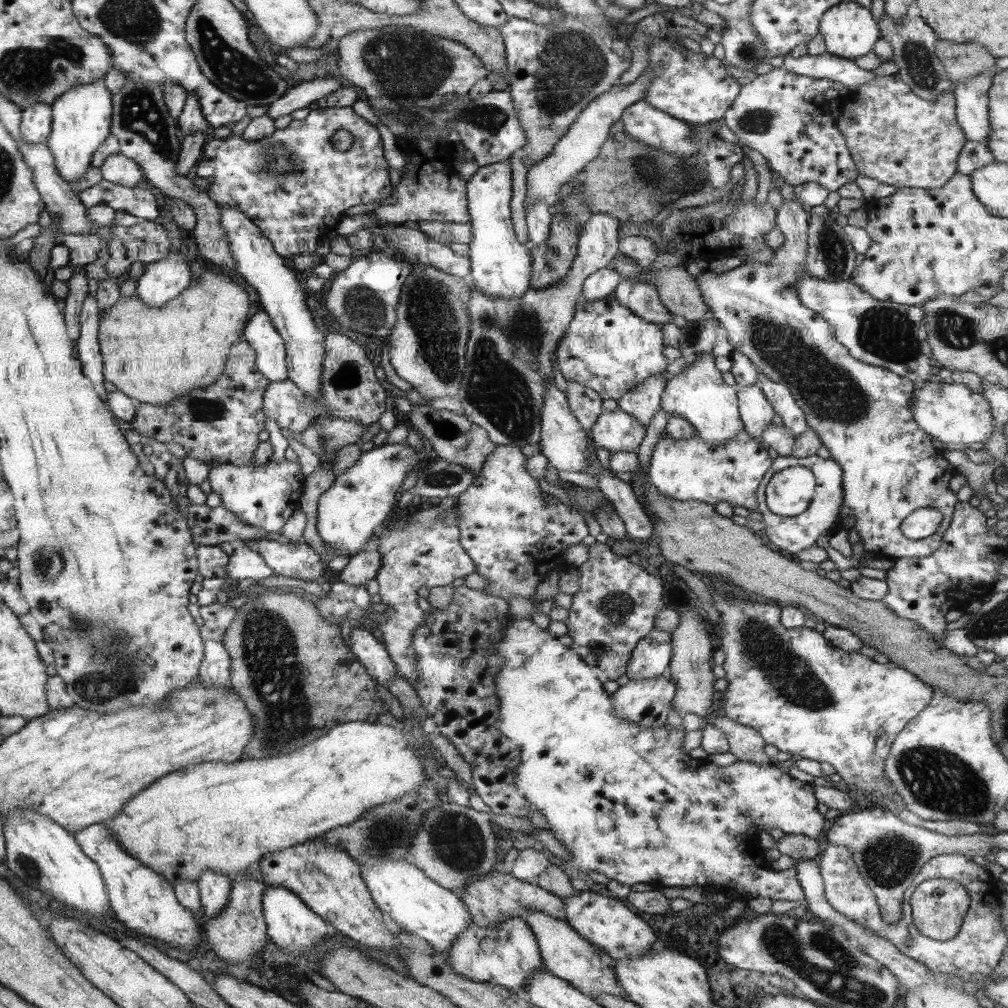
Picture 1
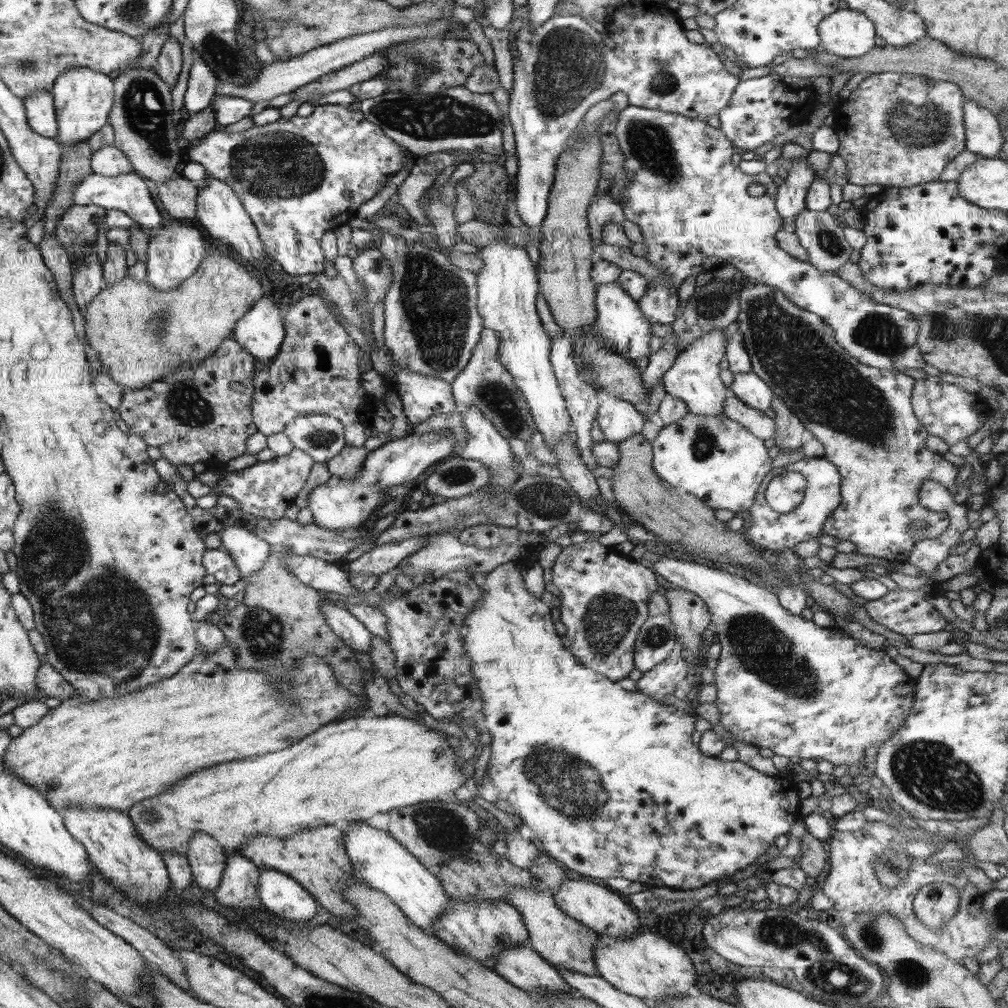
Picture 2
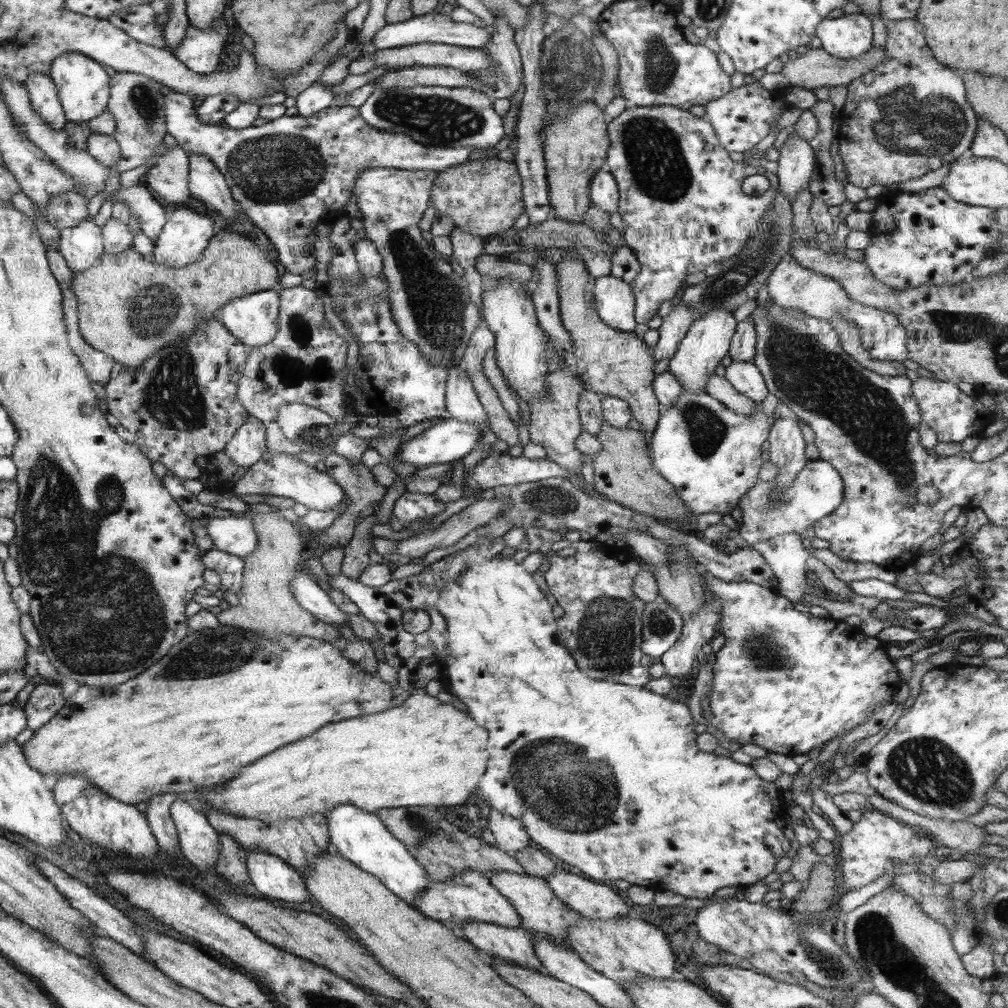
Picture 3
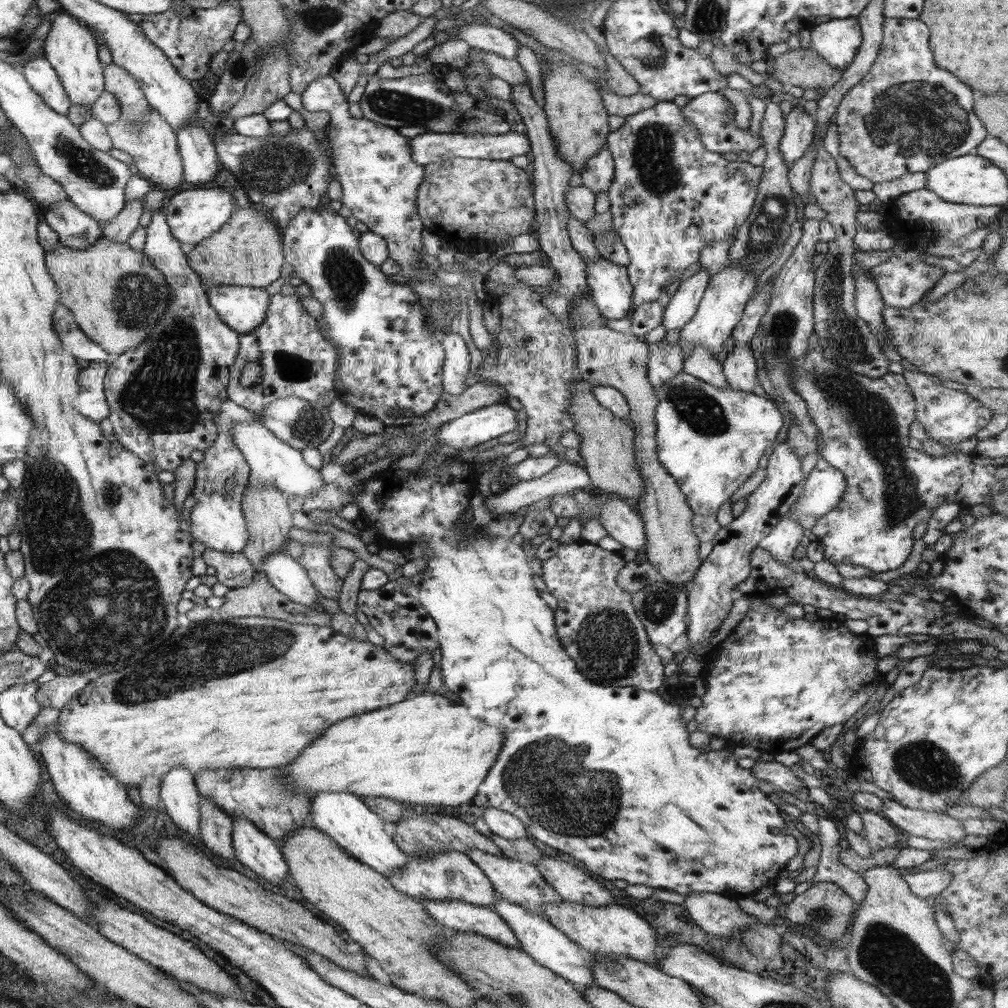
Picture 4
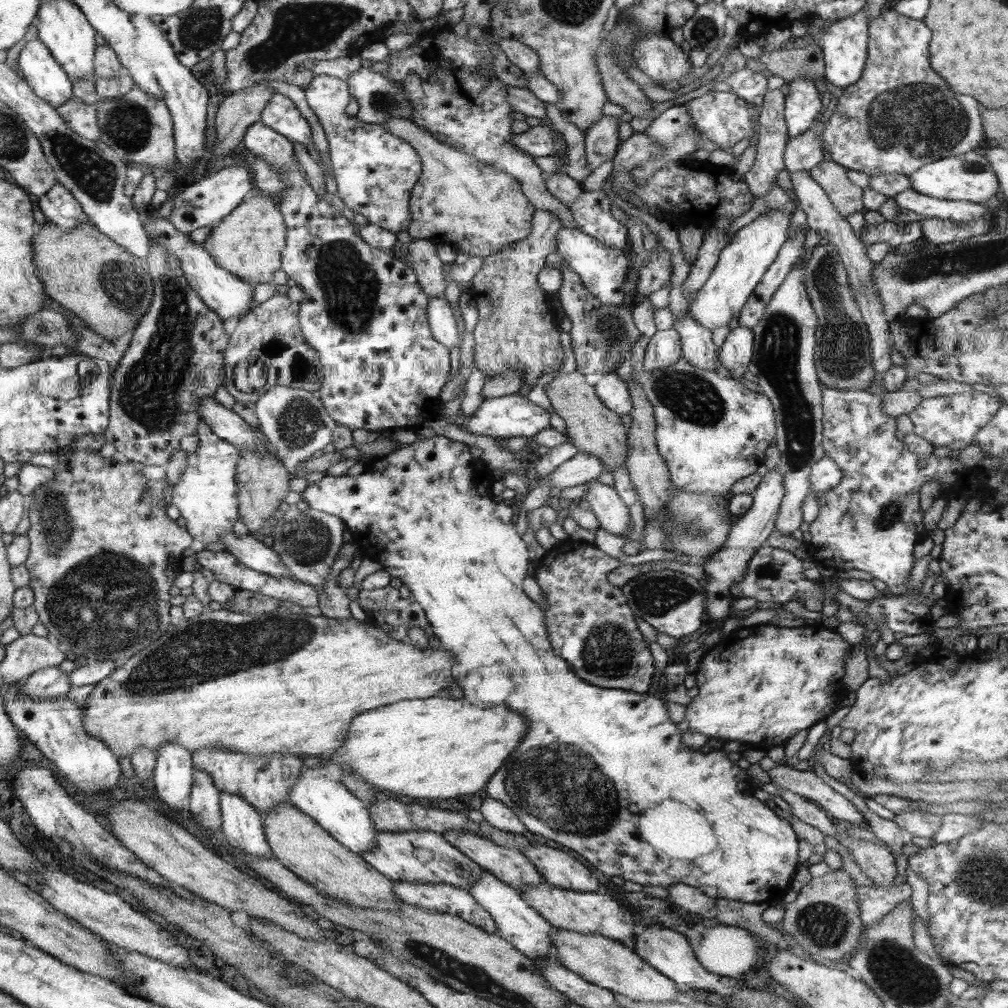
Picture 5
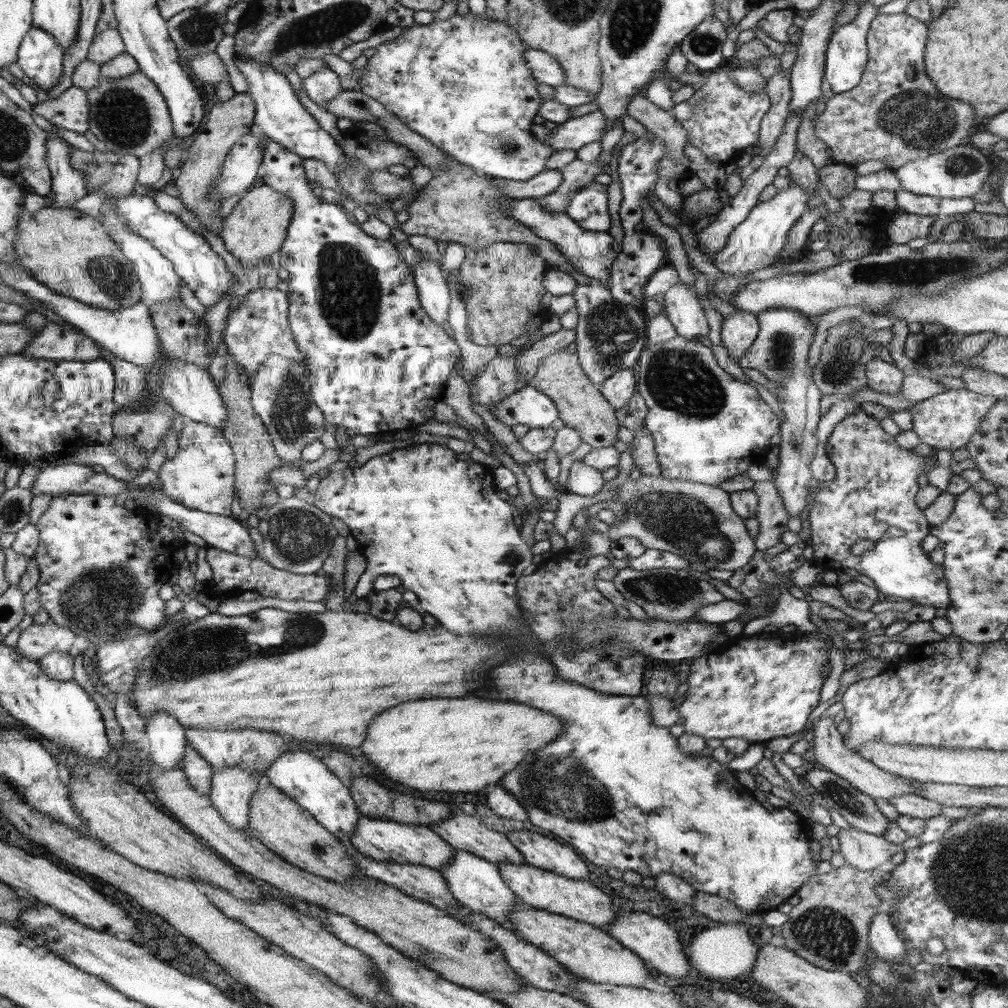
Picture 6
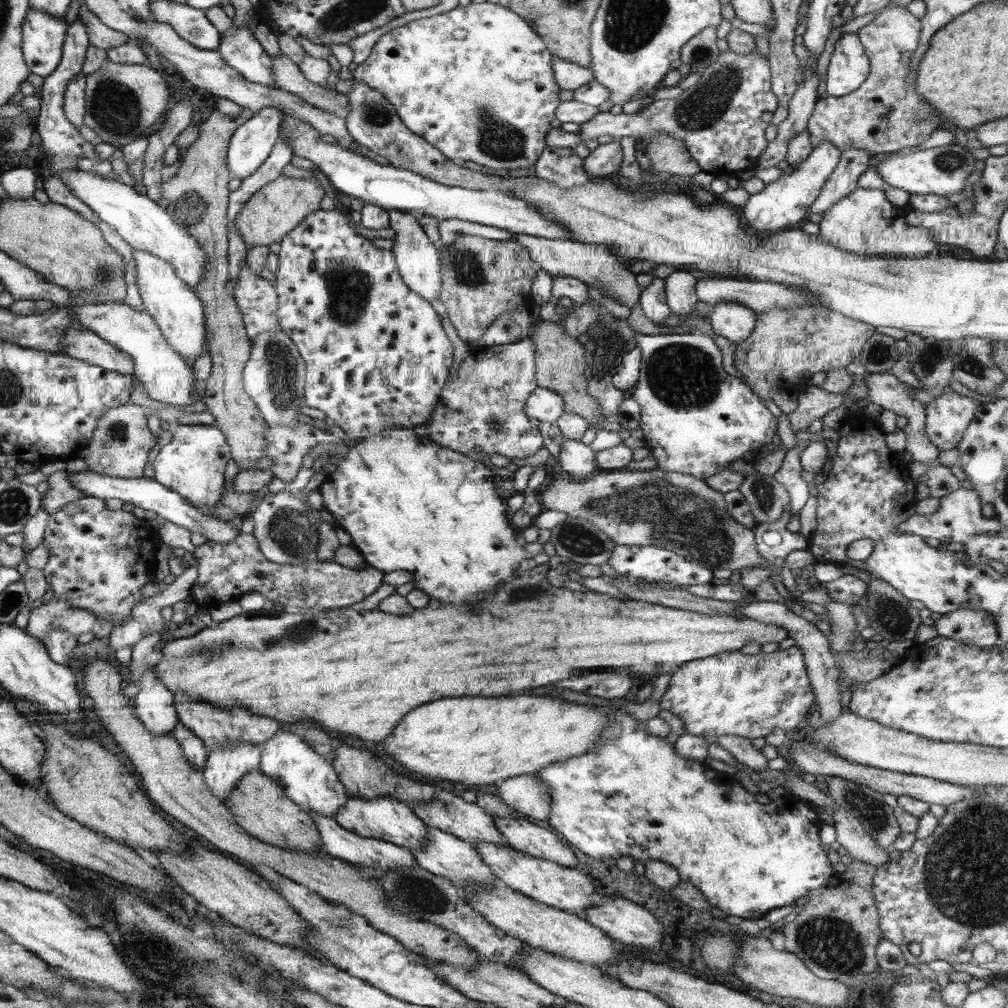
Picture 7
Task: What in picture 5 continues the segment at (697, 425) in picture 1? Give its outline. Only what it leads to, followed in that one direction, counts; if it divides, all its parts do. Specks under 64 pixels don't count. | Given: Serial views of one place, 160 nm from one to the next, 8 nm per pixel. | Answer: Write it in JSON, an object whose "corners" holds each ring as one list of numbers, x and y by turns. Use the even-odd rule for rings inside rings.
{"corners":[[770,209,768,213,736,231,733,239,722,249,712,274,689,306,688,311,693,320,712,331,714,328,728,326,731,320,739,318,741,308,752,296,768,267,778,257,781,246,788,240,792,216,793,213]]}

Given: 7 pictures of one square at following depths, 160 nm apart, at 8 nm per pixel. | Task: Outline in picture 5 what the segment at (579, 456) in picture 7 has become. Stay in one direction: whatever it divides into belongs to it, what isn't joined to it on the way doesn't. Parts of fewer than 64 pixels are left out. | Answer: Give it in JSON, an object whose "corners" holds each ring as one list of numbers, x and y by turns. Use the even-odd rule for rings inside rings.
{"corners":[[594,480,588,484,586,496,583,498,590,504,596,515,600,529,622,537,630,531,630,511,618,495,614,487,605,486]]}

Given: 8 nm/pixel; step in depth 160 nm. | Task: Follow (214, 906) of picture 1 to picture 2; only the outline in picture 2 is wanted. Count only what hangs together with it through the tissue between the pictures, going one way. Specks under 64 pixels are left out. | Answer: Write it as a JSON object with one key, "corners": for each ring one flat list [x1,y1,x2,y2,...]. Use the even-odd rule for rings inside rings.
{"corners":[[197,832,189,841,185,854,196,884,214,892,219,886,227,863,227,855,220,843,205,832]]}

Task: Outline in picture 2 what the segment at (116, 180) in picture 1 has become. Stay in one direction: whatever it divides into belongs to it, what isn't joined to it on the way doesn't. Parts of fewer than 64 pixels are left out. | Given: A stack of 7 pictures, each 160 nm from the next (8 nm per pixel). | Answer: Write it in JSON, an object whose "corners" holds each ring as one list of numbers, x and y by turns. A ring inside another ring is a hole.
{"corners":[[115,145,103,146,93,152,91,167,94,173,108,177,133,172,130,159]]}

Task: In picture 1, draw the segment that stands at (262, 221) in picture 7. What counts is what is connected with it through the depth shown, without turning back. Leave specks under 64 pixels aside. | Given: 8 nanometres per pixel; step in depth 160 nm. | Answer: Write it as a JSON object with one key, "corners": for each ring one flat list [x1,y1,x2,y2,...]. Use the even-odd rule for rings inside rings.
{"corners":[[210,268,203,272,199,280,193,280,185,292,160,308,146,306,137,296,120,297,114,306,100,315,97,337,105,380,126,396,156,406,169,404,173,398,195,388,215,384,225,372,233,345,240,342,240,332,250,310,248,304,248,292,242,286,238,286,232,277,224,276,224,272,210,272]]}

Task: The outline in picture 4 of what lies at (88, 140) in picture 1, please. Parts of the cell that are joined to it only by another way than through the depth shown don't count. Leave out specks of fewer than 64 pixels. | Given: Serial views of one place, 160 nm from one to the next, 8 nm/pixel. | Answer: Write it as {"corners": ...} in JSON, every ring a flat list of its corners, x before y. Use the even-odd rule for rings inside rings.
{"corners":[[58,10,52,19,52,28,43,46,44,54,50,66,60,75,62,86,69,95,72,104,91,106,105,92,105,67,98,56,98,44,93,30,78,21,66,10]]}

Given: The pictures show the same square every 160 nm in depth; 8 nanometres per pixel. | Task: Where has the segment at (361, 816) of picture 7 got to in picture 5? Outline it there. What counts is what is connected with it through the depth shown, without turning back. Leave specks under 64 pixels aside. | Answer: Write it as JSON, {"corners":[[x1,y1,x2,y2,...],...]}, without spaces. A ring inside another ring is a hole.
{"corners":[[415,830,414,832,380,832,377,834,377,846,363,852,360,856,373,866,380,874,391,881,429,882,430,884,449,884,454,888,468,890,482,876,483,868,468,858,461,850,452,846,443,835,431,830],[424,848,432,852,432,858,418,860,414,850]]}

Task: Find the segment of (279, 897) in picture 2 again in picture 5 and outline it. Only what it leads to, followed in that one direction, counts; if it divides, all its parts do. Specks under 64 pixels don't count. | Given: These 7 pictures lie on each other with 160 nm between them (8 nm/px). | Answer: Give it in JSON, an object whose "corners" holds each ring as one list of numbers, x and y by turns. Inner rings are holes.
{"corners":[[221,792,222,837,226,844,250,856,271,858,273,850,267,841,262,815,244,798]]}

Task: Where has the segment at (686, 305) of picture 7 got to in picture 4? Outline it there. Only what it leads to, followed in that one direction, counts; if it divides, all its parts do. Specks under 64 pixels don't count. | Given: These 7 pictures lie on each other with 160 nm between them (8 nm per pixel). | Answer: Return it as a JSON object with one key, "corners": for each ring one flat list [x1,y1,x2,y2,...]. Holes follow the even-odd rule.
{"corners":[[697,344,691,350,691,354,684,359,683,371,702,382,726,390,729,388,729,384,723,373,723,366,715,358,716,356,711,356,707,348]]}

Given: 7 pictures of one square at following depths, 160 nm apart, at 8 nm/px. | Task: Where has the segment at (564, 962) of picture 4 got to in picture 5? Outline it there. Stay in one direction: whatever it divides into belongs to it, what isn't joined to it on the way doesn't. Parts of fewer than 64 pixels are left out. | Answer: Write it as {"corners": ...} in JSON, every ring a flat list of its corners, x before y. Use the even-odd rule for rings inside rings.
{"corners":[[483,870,478,882,475,882,468,892,485,908,495,920,498,930,496,934,510,942,516,950,522,952,532,961,536,959,548,959,550,957,550,936,549,930,553,927,547,920,544,920,534,908,532,908,521,894,511,886,500,882,493,874]]}

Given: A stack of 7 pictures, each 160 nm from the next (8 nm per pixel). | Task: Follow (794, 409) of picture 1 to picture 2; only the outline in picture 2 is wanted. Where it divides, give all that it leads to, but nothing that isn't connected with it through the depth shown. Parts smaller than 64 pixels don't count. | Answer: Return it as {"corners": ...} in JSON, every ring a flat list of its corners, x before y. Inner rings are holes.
{"corners":[[776,395,771,402,772,410,776,413,774,422,777,426,775,441,782,450,795,451,802,447,802,432,806,429,802,421,790,410,789,406]]}

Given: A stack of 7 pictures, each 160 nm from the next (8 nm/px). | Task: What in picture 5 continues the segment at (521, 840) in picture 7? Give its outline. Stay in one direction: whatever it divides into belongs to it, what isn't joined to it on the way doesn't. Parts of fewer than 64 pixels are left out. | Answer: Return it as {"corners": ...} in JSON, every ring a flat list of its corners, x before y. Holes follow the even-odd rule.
{"corners":[[531,845,523,853,534,863,545,882,556,888,576,892,598,892,600,888,590,867,561,849]]}

